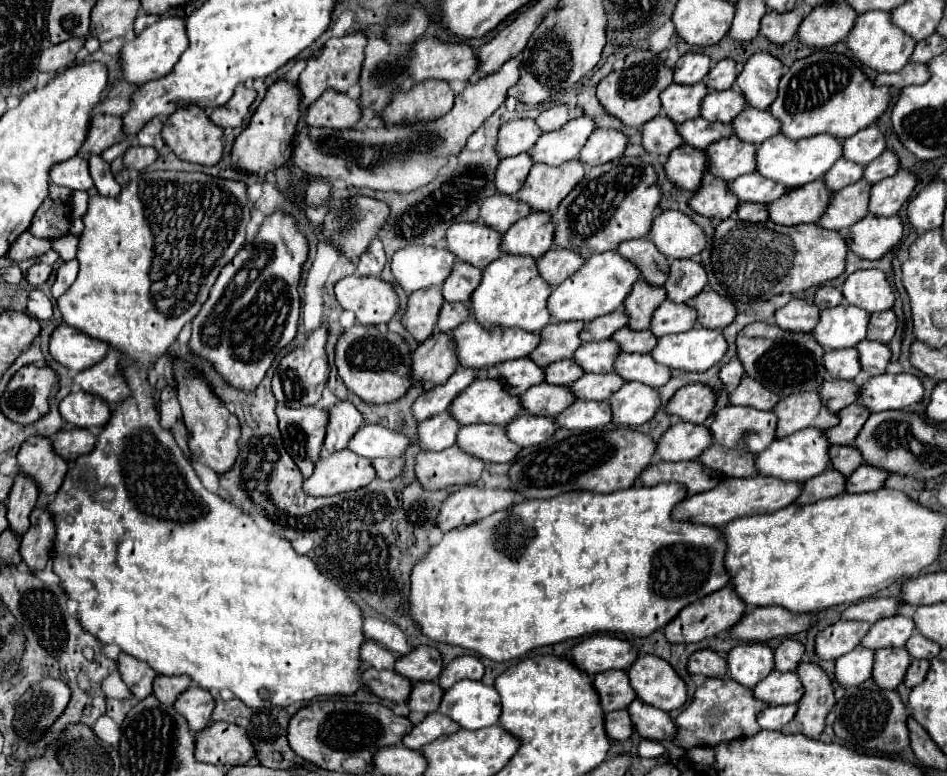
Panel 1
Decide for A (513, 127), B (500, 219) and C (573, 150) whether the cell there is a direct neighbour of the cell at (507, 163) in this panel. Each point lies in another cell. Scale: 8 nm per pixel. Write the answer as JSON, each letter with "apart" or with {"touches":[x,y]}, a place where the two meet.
{"A":{"touches":[514,155]},"B":{"touches":[506,194]},"C":{"touches":[531,157]}}

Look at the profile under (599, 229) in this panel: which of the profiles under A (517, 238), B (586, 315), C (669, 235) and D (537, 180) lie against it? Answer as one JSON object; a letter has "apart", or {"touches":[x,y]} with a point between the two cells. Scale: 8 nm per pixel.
{"A":{"touches":[554,230]},"B":{"touches":[601,252]},"C":{"touches":[651,223]},"D":{"touches":[570,191]}}

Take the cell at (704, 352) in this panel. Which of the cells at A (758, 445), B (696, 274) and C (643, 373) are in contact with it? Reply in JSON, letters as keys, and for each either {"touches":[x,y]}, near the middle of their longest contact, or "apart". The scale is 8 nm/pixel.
{"A":"apart","B":"apart","C":{"touches":[661,363]}}

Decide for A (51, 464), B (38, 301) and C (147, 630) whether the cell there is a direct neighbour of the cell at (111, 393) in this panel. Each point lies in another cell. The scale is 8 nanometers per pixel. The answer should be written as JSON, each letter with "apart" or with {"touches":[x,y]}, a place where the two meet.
{"A":"apart","B":"apart","C":{"touches":[122,374]}}

